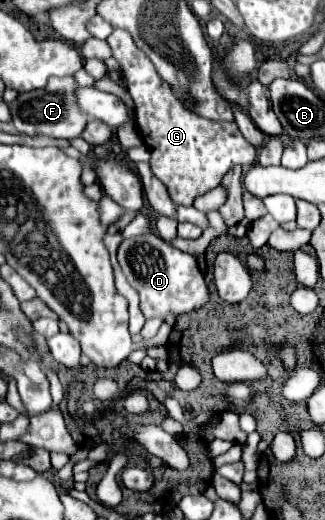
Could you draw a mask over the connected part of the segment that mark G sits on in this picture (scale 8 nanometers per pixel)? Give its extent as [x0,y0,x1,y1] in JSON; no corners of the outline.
[108,30,256,206]

